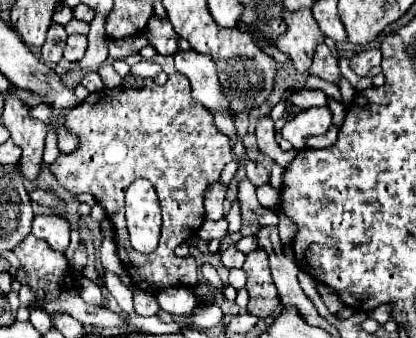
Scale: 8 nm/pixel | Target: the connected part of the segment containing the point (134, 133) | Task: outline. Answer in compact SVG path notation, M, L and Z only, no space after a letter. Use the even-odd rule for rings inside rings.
M175 72L169 76L167 84L163 86L147 86L147 88L103 88L99 92L93 92L87 96L87 100L79 106L75 106L67 114L67 130L77 136L79 146L71 152L65 154L61 152L57 160L49 166L51 174L55 180L67 188L71 194L77 192L87 192L91 194L103 208L113 224L115 230L115 244L117 244L117 254L131 274L131 280L153 294L159 290L165 290L169 286L193 286L197 278L197 262L193 256L179 258L175 256L175 248L189 238L197 234L197 230L203 224L203 192L211 182L215 182L227 162L233 160L231 154L231 142L229 138L217 130L213 114L209 110L203 110L193 98L191 98L191 86L183 74ZM137 178L147 178L153 188L157 190L161 208L163 208L163 228L161 228L161 240L155 254L139 254L133 250L129 244L129 234L125 228L125 212L123 212L123 198L127 186L137 180Z

